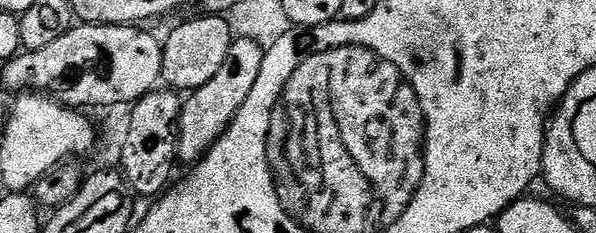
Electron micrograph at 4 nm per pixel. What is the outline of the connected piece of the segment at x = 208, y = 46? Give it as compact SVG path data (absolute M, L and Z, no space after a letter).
M201 16L182 22L162 42L162 82L175 92L199 90L220 68L228 57L228 48L234 43L230 23L222 16Z

